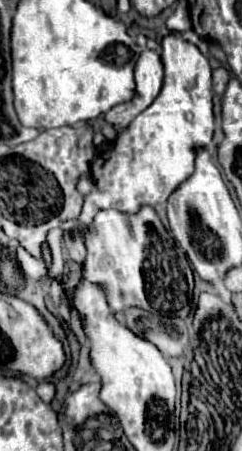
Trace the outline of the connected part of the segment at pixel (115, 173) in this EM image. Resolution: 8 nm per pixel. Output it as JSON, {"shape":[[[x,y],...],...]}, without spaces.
{"shape":[[[169,33],[161,41],[161,59],[163,59],[163,87],[157,95],[157,99],[139,113],[131,125],[121,131],[113,143],[113,147],[101,155],[97,155],[91,163],[91,173],[95,179],[95,189],[85,197],[83,211],[79,215],[79,221],[89,225],[91,217],[99,209],[123,209],[123,213],[135,213],[135,209],[143,205],[157,205],[165,203],[167,197],[175,191],[175,187],[185,181],[193,173],[193,161],[195,161],[195,147],[207,145],[215,131],[215,119],[213,119],[213,87],[211,87],[211,65],[207,57],[187,39],[181,35]]]}

